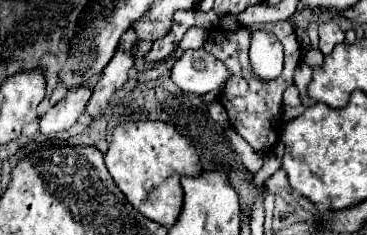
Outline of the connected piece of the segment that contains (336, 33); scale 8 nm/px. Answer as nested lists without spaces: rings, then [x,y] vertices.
[[[325,22],[319,26],[319,50],[327,56],[335,44],[345,40],[345,32],[339,28],[337,22]]]

